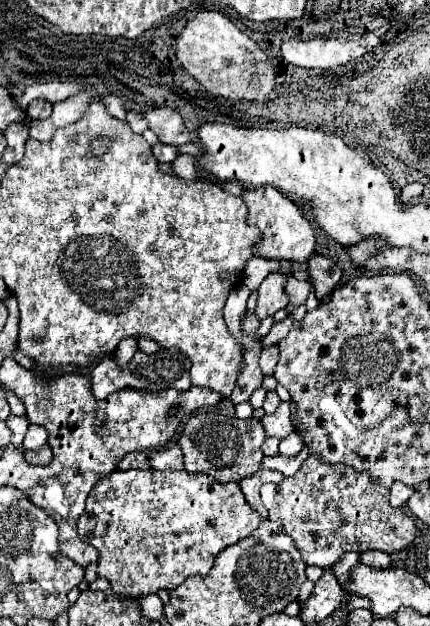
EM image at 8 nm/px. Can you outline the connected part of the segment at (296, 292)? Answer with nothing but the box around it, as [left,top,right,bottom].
[286,274,312,308]

